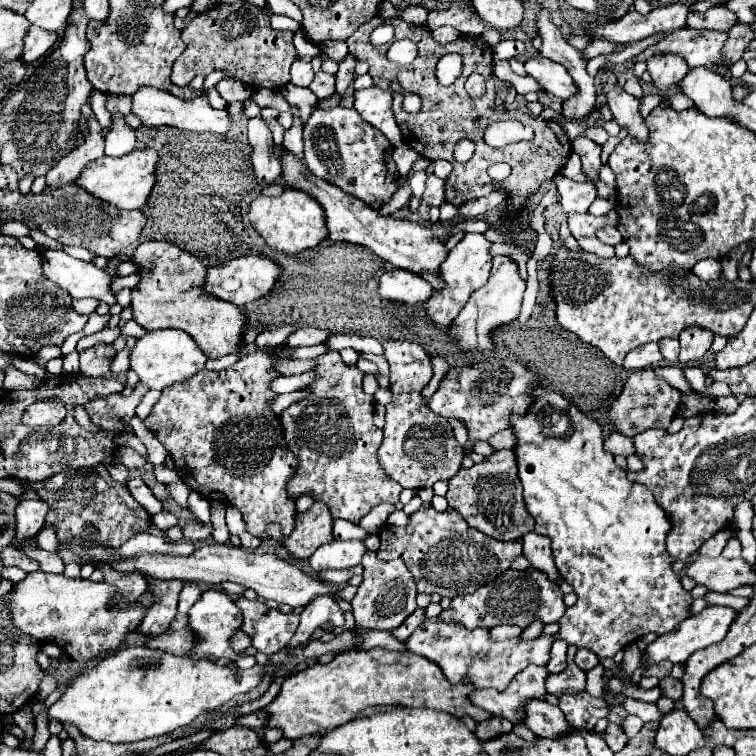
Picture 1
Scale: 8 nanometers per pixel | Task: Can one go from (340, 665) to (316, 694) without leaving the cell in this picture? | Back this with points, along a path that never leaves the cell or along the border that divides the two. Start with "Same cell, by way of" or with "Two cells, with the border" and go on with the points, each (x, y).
Same cell, by way of (321, 692)

